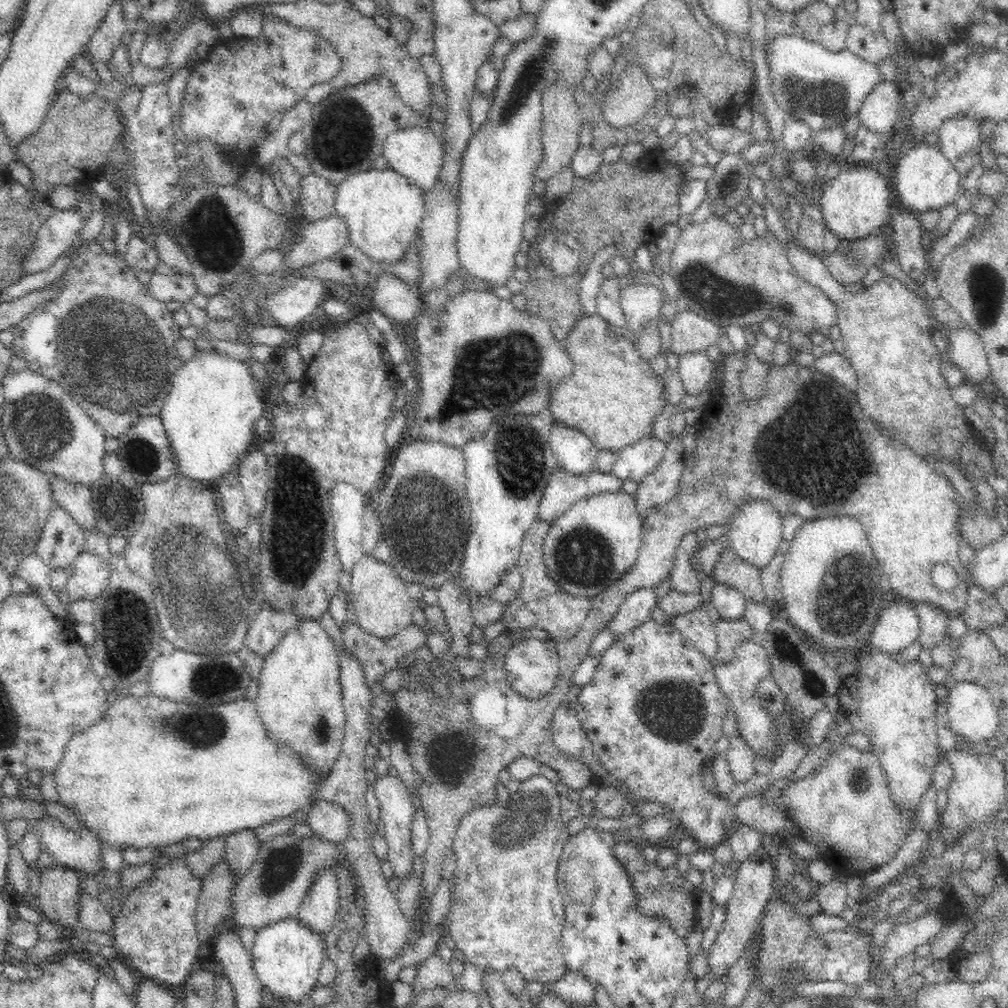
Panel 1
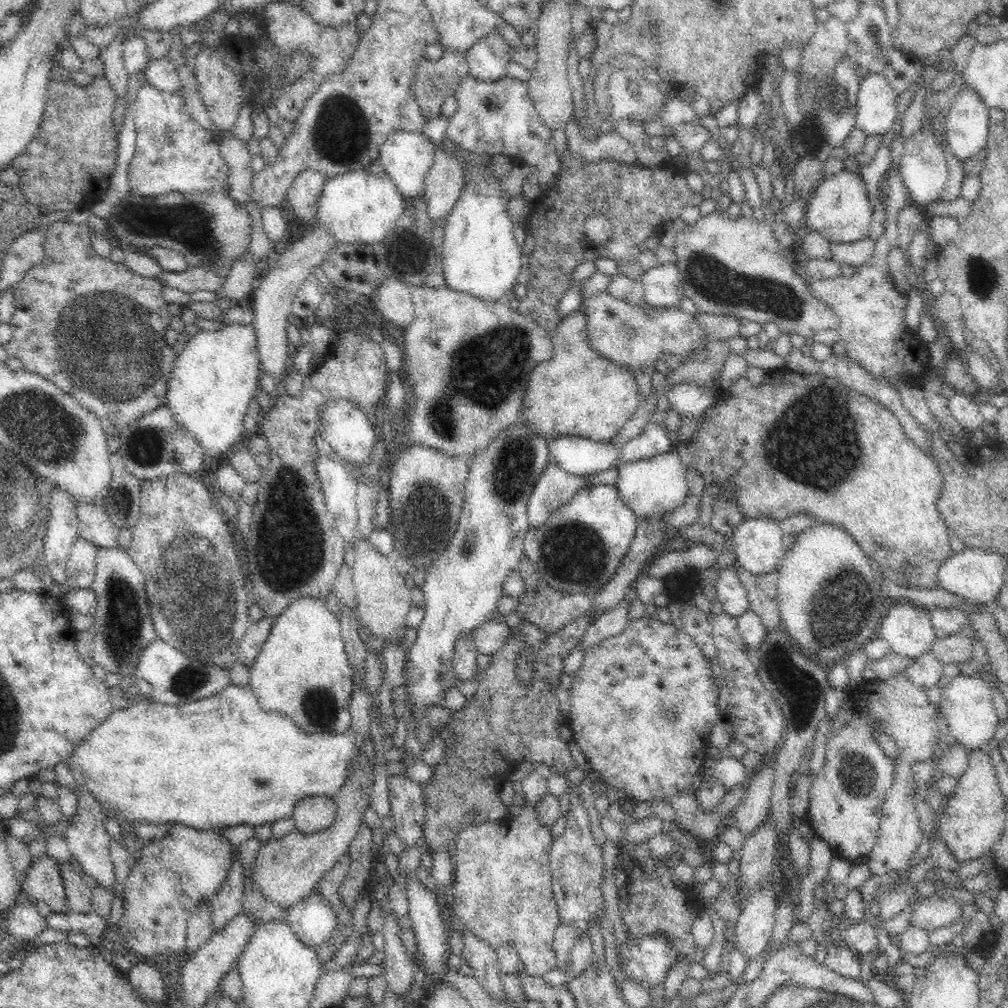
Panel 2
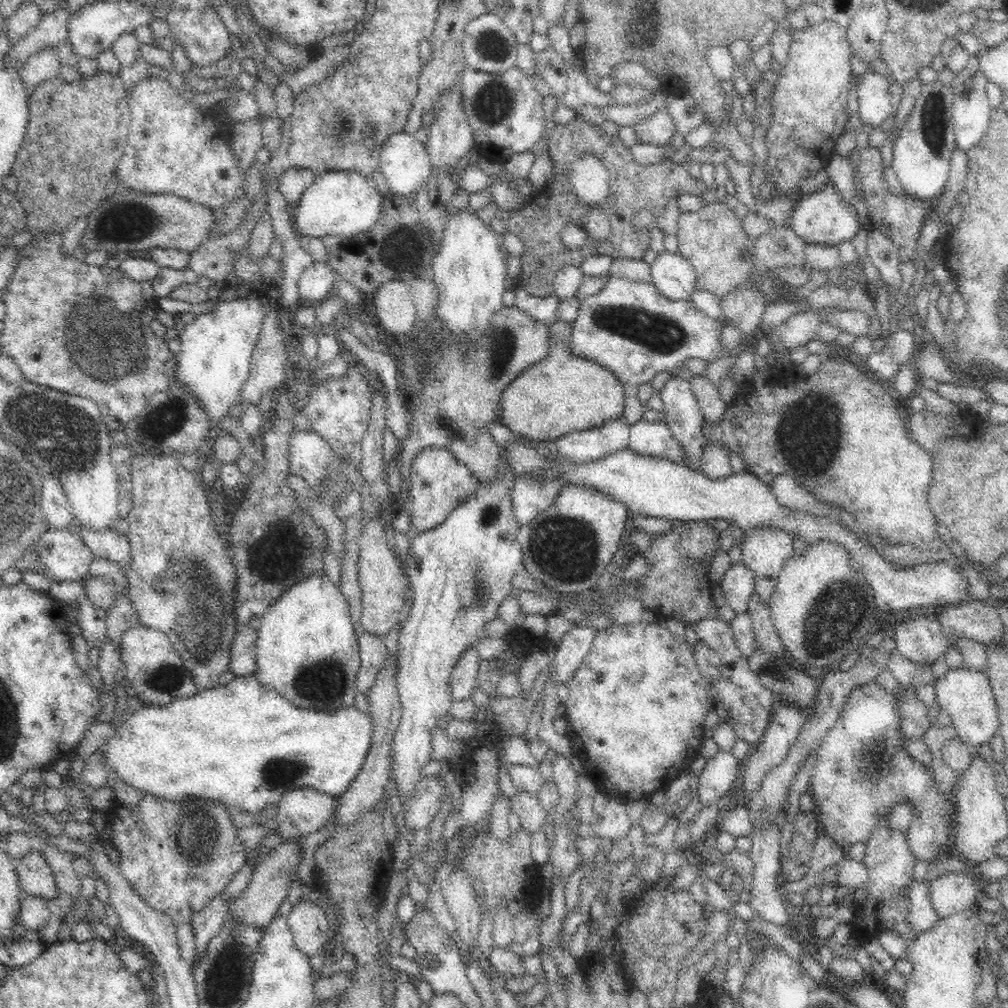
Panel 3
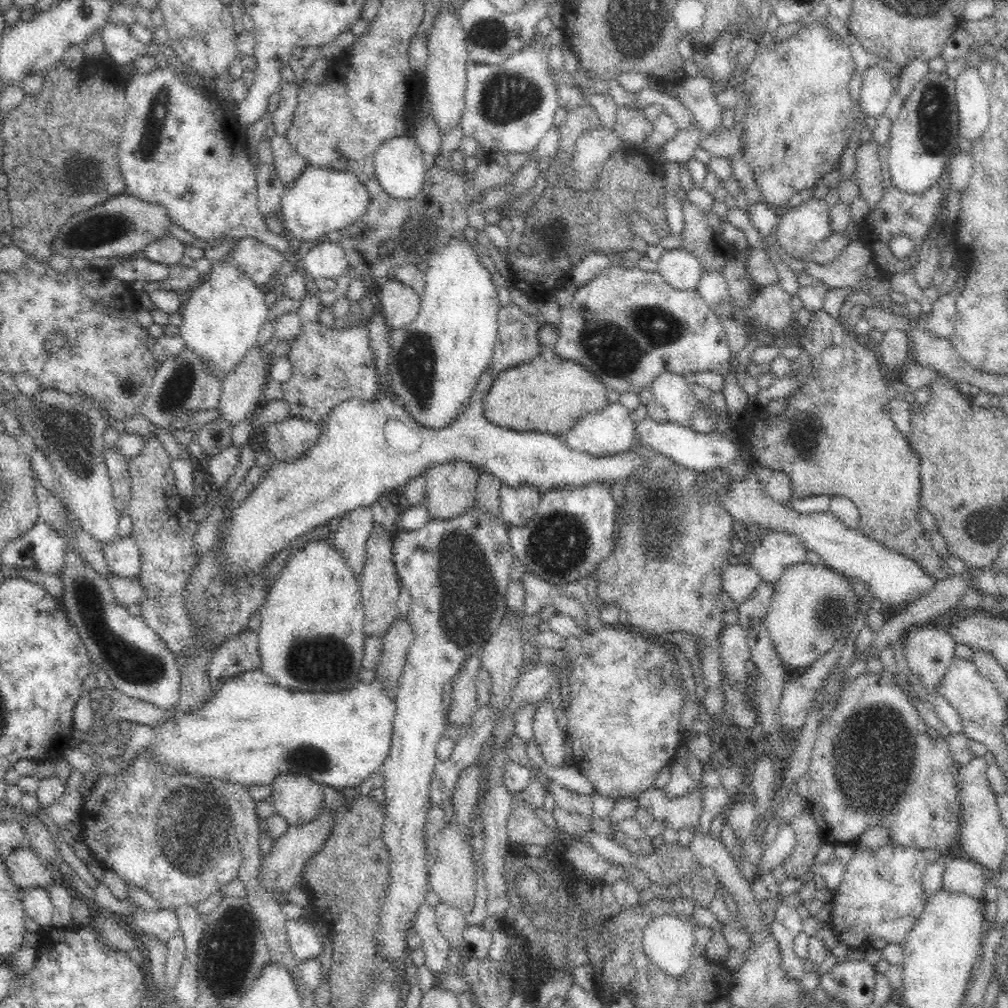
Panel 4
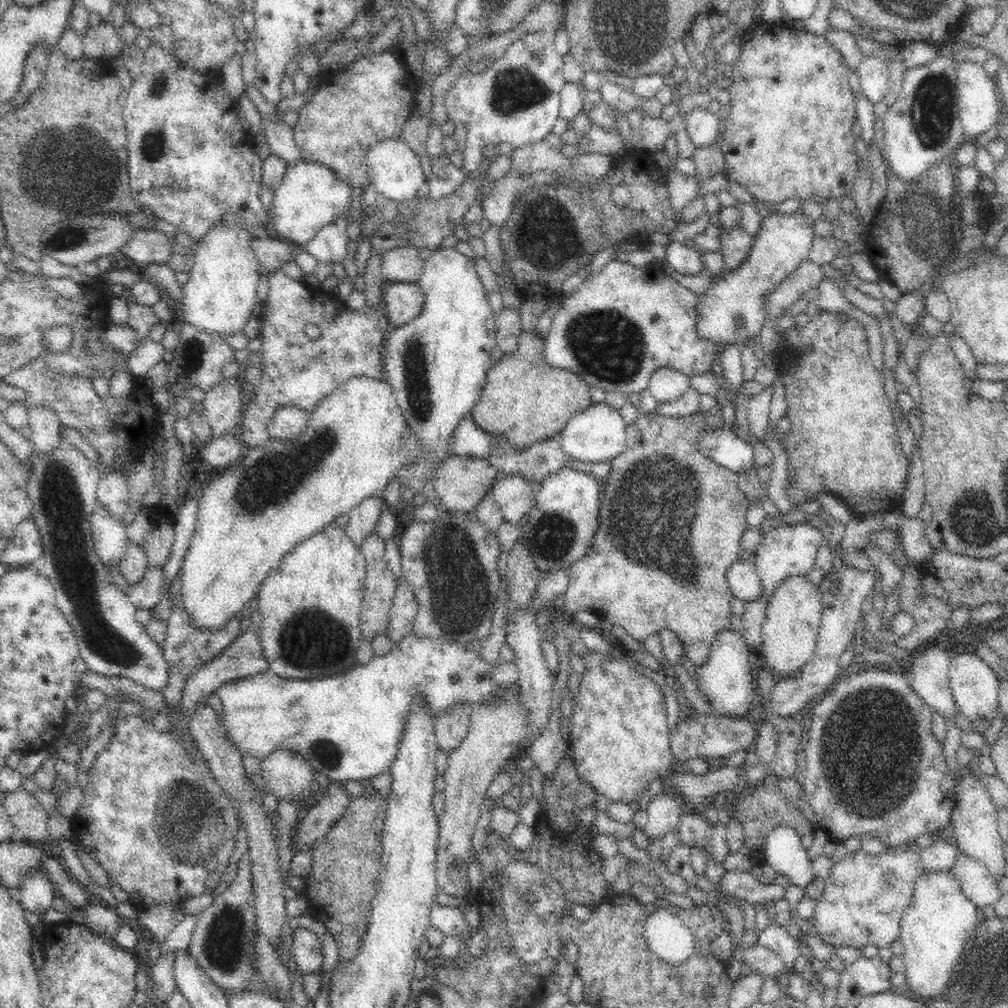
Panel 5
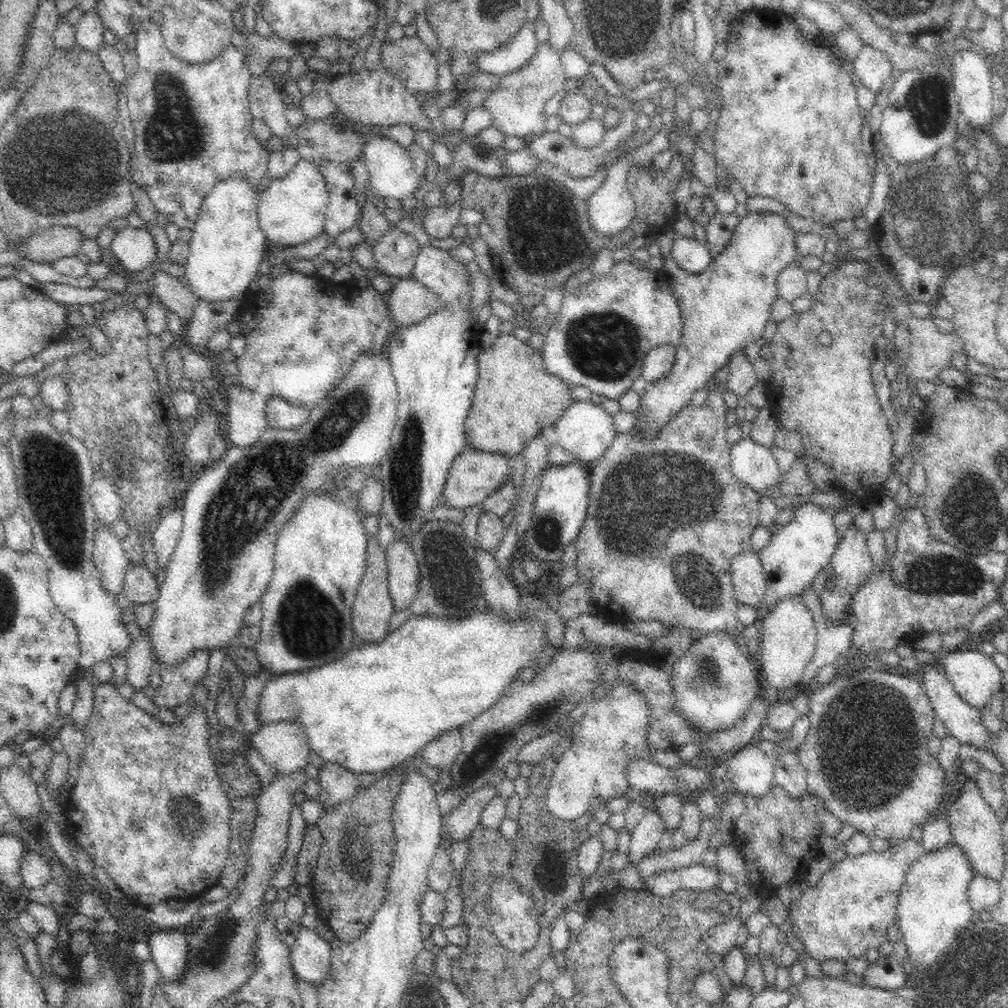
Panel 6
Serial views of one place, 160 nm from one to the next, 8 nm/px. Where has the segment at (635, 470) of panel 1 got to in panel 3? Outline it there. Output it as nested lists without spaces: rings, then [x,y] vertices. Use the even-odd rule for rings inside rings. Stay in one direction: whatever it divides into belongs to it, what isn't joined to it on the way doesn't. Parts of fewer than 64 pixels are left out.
[[[642,421],[629,427],[628,447],[642,456],[662,457],[674,462],[682,463],[682,449],[680,443],[672,437],[668,425],[664,422]]]

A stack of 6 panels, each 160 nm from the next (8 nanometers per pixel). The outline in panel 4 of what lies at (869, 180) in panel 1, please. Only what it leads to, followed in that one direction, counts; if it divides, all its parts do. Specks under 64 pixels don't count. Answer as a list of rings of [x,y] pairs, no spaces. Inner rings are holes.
[[[810,198],[780,215],[776,238],[786,254],[798,258],[836,233],[830,222],[830,206],[824,199]]]

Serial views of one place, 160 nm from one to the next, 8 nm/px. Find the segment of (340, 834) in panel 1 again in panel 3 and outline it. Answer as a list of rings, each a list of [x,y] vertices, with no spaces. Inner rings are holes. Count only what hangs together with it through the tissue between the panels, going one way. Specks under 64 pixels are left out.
[[[310,788],[292,789],[278,808],[277,825],[284,841],[308,837],[326,827],[335,807],[332,796]]]

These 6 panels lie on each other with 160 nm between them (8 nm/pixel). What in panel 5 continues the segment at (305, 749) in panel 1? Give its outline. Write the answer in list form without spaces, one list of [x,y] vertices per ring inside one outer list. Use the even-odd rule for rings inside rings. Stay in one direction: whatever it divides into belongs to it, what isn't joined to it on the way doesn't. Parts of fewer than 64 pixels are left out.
[[[341,521],[294,545],[266,576],[255,599],[259,639],[268,668],[283,679],[314,680],[337,675],[358,665],[356,651],[361,637],[360,612],[365,587],[366,563],[362,551],[346,535]]]

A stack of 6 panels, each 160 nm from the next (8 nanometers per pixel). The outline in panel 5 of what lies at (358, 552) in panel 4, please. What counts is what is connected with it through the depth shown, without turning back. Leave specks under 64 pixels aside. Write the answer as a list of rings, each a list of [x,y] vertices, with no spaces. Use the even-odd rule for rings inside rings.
[[[382,497],[366,498],[344,519],[344,531],[359,549],[371,533],[375,532],[378,516],[385,505],[387,504]]]

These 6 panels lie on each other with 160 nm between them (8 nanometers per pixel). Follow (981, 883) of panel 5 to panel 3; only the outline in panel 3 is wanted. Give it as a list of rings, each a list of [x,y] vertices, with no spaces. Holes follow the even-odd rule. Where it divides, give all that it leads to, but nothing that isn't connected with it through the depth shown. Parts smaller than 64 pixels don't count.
[[[960,872],[945,873],[929,884],[930,905],[937,919],[977,907],[976,896],[981,896],[979,882]]]

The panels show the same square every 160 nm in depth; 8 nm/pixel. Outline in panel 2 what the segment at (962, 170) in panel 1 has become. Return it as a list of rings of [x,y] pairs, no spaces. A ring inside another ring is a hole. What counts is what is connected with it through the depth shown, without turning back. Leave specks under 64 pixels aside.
[[[972,89],[957,93],[945,116],[945,138],[952,154],[964,164],[987,147],[988,109]]]

